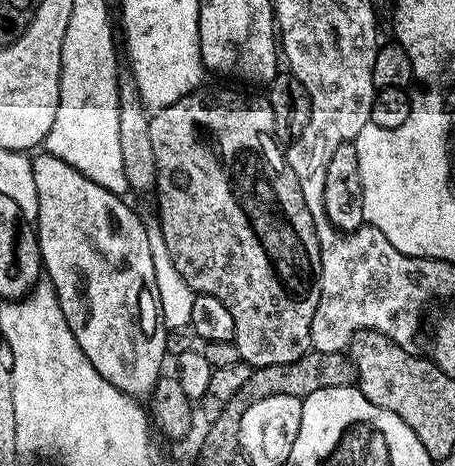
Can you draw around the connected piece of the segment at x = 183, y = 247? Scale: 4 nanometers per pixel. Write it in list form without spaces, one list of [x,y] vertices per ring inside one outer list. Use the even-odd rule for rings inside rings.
[[[224,87],[204,90],[192,91],[149,118],[150,149],[154,149],[156,166],[154,198],[160,202],[158,226],[166,241],[166,249],[170,249],[174,269],[182,273],[182,281],[186,281],[186,285],[190,285],[193,292],[218,297],[218,301],[222,301],[222,305],[230,309],[230,317],[234,317],[234,342],[240,354],[240,362],[247,363],[253,369],[266,365],[286,365],[307,355],[312,347],[310,325],[314,321],[314,313],[320,300],[320,246],[314,229],[314,217],[310,217],[310,209],[306,209],[306,201],[302,198],[302,185],[298,185],[298,177],[294,177],[294,169],[290,169],[285,148],[281,140],[276,138],[274,109],[267,98],[263,94],[243,95],[240,91],[227,91]]]

